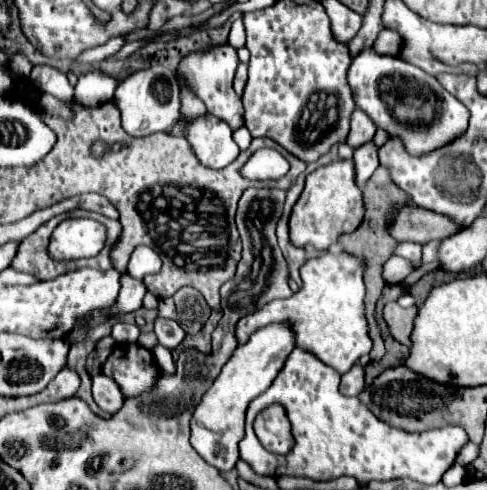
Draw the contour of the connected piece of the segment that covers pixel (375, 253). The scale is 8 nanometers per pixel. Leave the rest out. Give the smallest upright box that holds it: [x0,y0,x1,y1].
[340,168,410,360]

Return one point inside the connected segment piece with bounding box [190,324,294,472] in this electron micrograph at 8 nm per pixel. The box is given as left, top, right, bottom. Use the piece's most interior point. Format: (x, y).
(217, 425)

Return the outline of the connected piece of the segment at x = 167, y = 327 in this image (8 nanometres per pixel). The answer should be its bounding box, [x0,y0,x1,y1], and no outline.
[154,318,184,350]

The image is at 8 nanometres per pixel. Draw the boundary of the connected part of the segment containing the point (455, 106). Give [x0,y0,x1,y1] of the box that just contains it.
[348,48,468,156]

